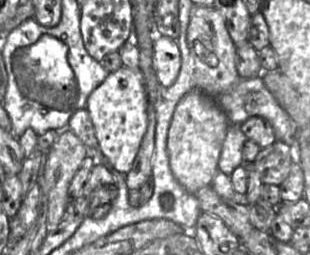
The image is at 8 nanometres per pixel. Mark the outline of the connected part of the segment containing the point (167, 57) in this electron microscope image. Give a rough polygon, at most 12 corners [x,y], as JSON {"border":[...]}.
{"border":[[156,35],[153,67],[163,88],[180,71],[176,40]]}

